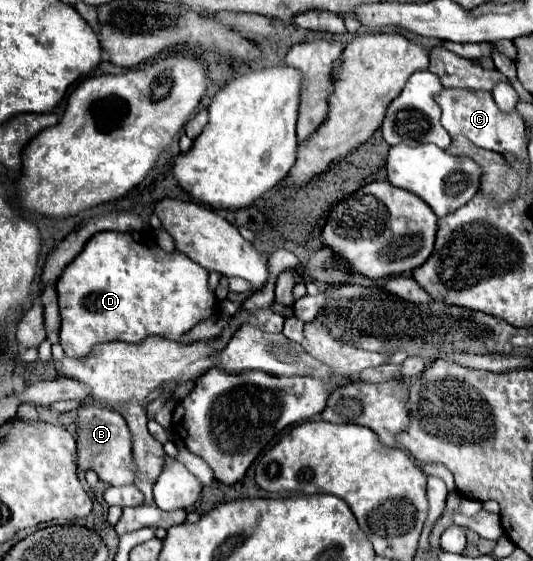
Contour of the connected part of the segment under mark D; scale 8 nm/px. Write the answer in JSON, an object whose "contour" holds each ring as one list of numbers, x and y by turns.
{"contour":[[102,232,90,238,86,250,58,278,56,290,62,314,62,348,70,358,84,358,100,342,140,344,148,336,180,341,198,322,216,314,216,296,208,286,208,270,192,262,184,252,164,252,154,240,144,240,138,234]]}

